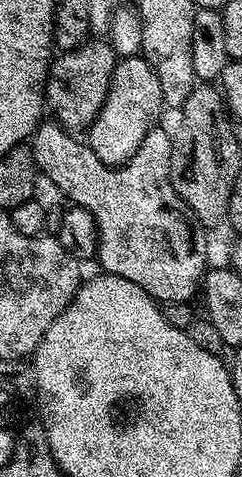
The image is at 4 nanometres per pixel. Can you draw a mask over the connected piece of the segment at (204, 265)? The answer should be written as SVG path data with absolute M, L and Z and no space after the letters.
M54 120L40 121L29 145L38 173L48 182L57 185L64 199L76 207L88 210L95 218L98 230L97 261L109 274L137 284L156 302L186 302L196 297L208 269L207 238L193 221L191 211L177 196L171 183L171 139L162 128L150 130L141 140L141 148L121 166L106 166L91 150L86 141L78 142L74 133L68 132Z

